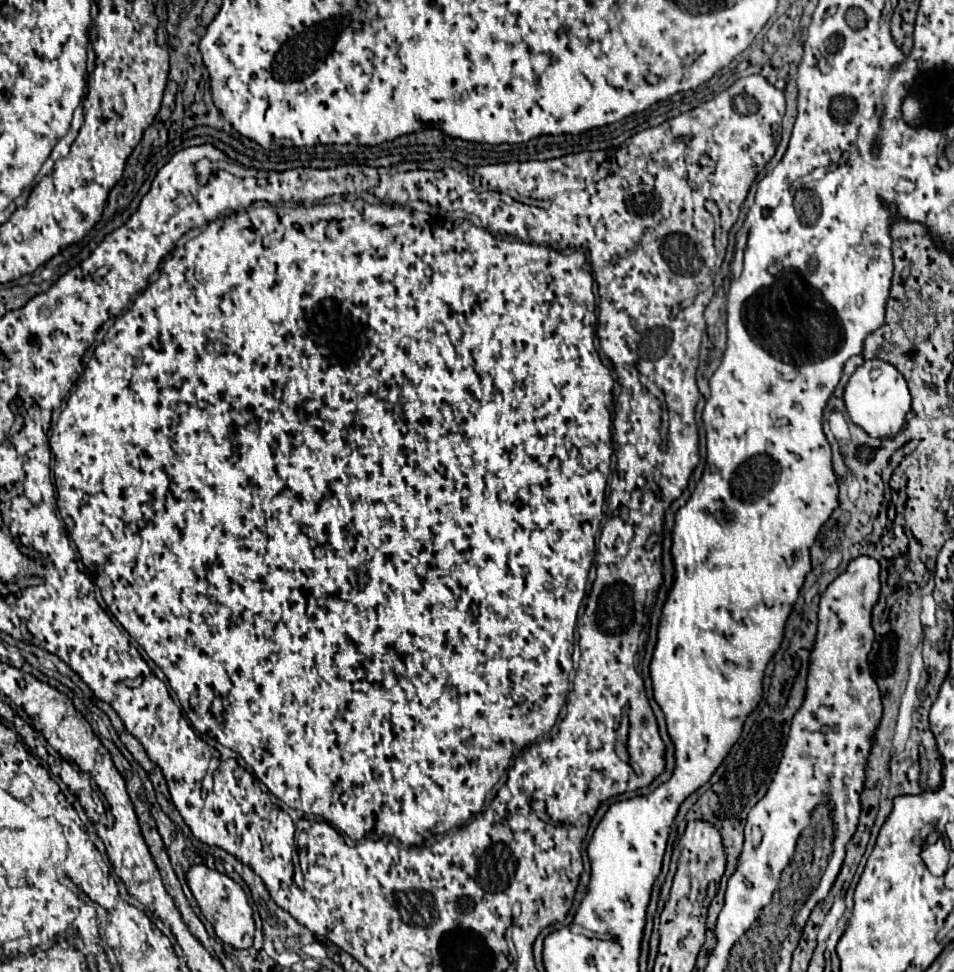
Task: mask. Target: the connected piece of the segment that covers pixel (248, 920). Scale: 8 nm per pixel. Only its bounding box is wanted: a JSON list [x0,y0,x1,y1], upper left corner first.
[187,864,255,950]

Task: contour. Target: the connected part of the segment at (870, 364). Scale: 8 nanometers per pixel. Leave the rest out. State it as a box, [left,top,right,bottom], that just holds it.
[845,360,911,438]

